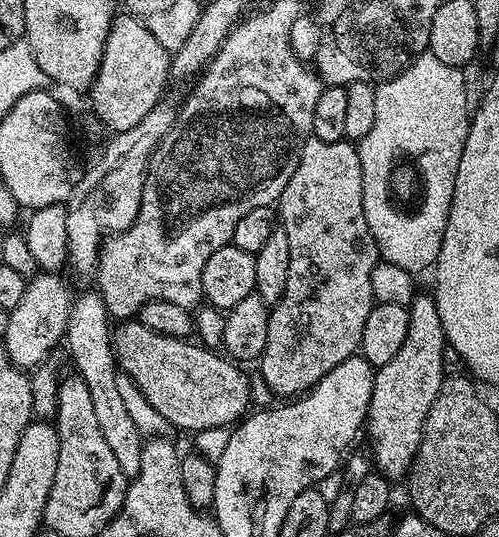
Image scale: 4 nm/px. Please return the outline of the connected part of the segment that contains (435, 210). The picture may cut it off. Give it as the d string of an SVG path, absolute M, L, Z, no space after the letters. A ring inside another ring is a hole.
M418 55L394 79L376 84L375 121L367 135L356 144L359 165L363 169L363 217L367 217L367 229L371 229L371 237L377 242L378 256L412 273L428 267L430 270L443 245L455 173L459 169L459 157L463 157L471 118L465 74L462 68L443 65L434 55ZM397 151L409 151L420 164L419 173L427 181L425 215L397 215L389 207L385 171L390 171L390 158Z

